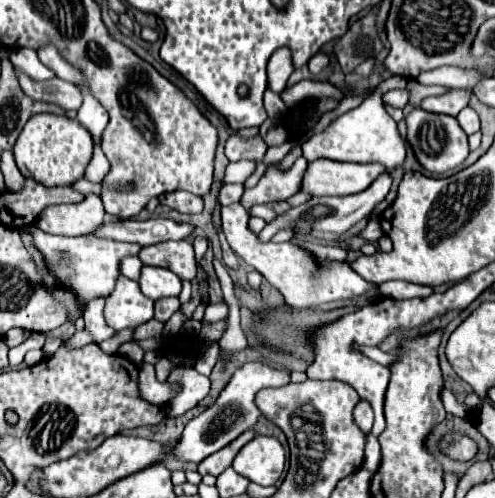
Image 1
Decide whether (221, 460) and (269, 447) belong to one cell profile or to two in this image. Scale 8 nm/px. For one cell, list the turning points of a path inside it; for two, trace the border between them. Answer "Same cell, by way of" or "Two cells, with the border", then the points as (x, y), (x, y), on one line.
Two cells, with the border (232, 467), (233, 460), (239, 453), (239, 450), (247, 442), (250, 442), (256, 434)

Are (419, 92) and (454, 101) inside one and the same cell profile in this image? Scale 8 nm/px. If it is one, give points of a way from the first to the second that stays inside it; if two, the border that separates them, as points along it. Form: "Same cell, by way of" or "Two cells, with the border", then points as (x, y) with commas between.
Two cells, with the border (419, 106), (420, 103), (423, 100), (425, 100), (425, 98), (448, 94), (452, 89)

